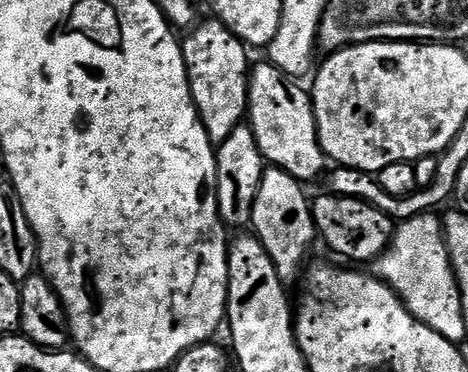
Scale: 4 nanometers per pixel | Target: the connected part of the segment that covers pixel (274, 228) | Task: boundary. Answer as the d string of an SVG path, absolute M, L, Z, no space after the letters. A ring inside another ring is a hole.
M268 167L261 177L261 185L253 205L251 232L260 240L262 247L266 247L266 255L270 255L278 271L278 279L288 287L301 280L302 270L305 268L304 256L307 255L312 240L315 242L318 237L312 218L312 201L304 194L304 189L305 186L295 181L285 169Z

